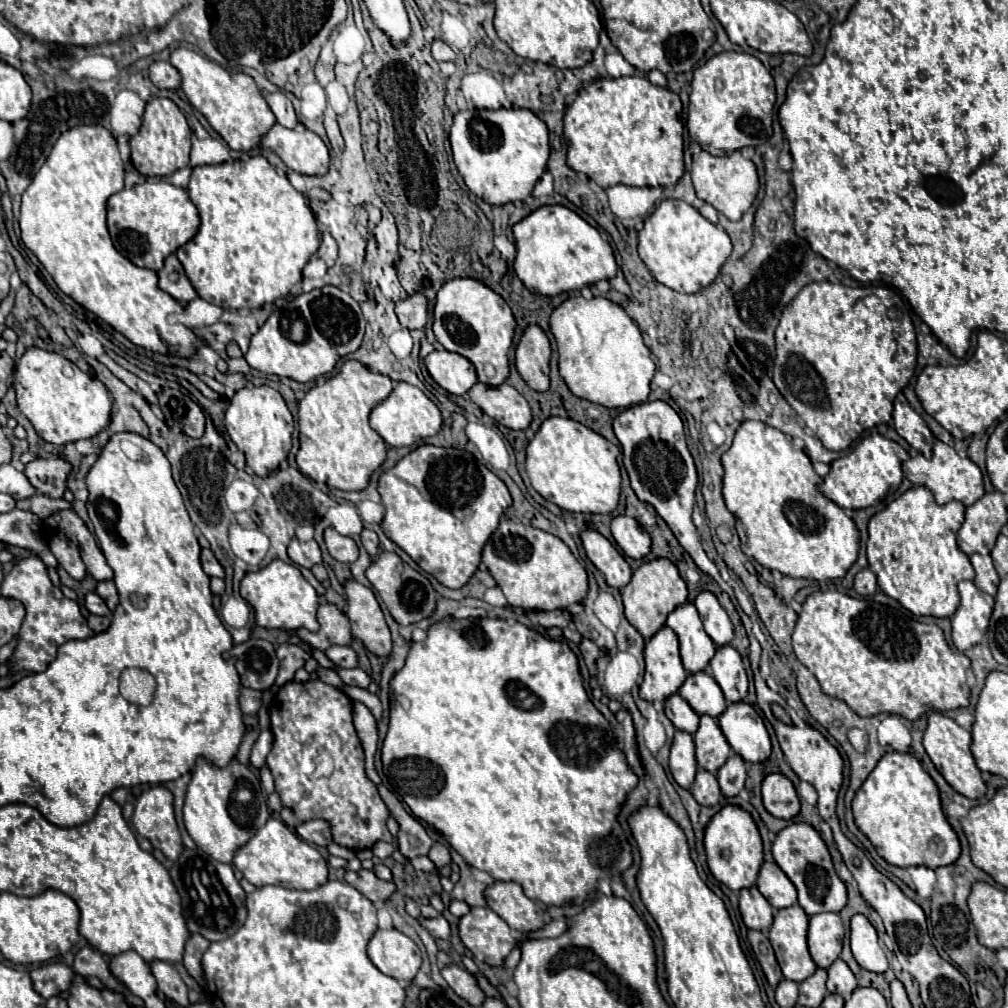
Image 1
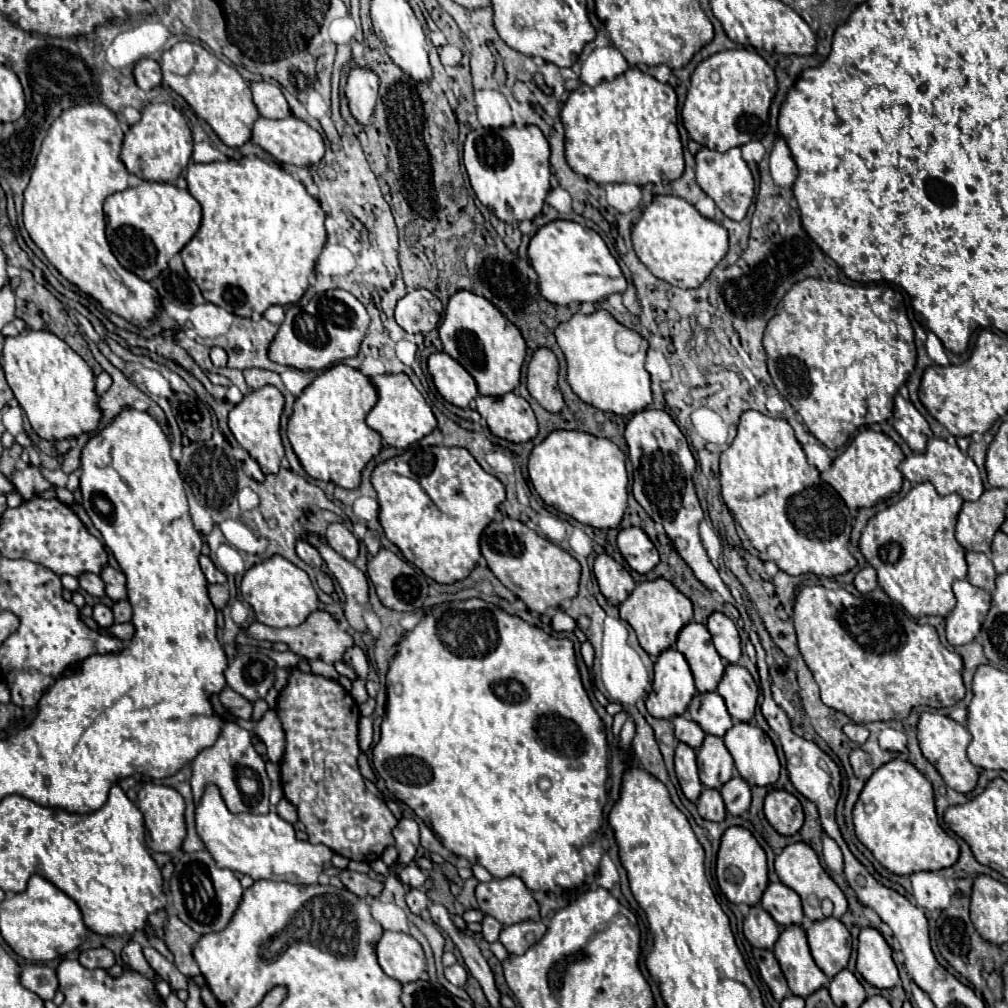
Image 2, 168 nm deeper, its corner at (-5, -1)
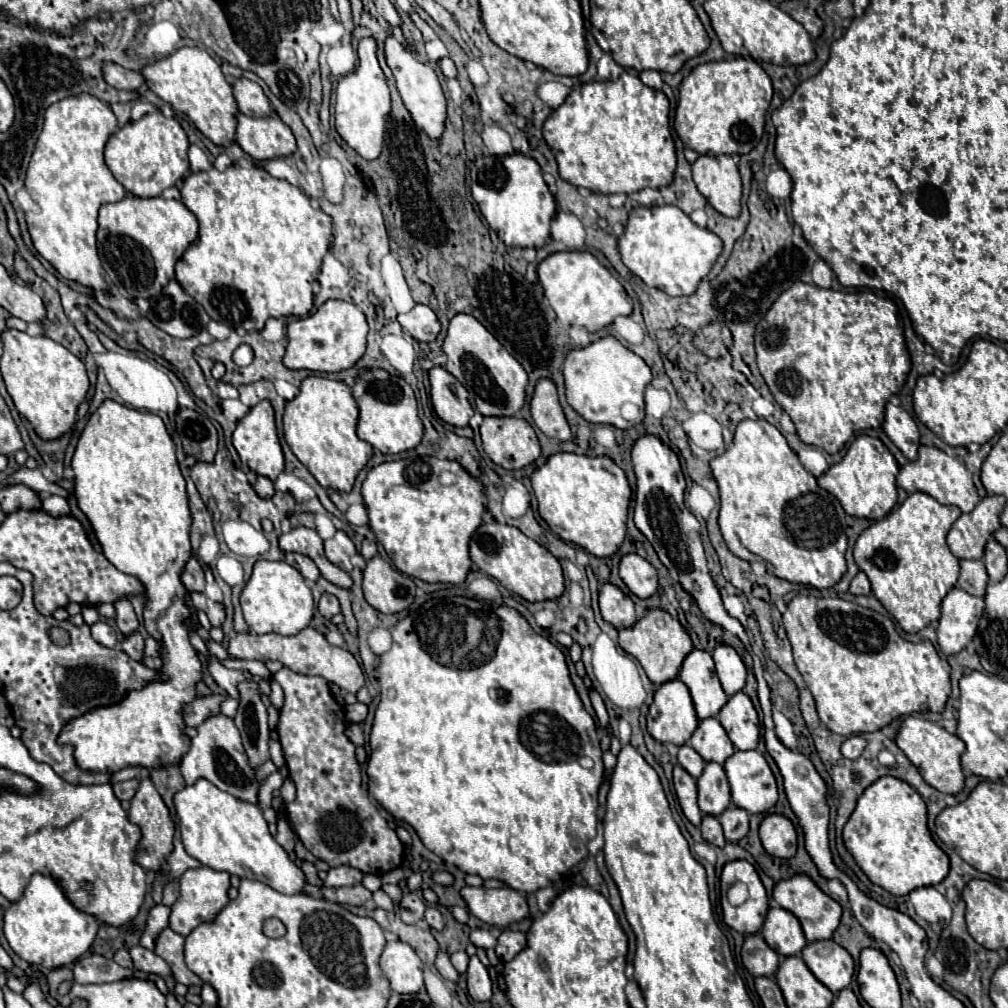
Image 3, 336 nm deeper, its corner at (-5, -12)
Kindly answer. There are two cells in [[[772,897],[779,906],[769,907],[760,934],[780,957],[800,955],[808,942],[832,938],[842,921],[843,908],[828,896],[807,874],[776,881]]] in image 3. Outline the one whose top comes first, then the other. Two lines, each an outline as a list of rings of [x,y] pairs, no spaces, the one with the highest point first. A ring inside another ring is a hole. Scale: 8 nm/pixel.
[[[799,873],[789,879],[776,881],[772,897],[779,903],[780,908],[785,908],[797,916],[808,942],[832,938],[842,921],[842,906],[821,890],[807,874]]]
[[[780,906],[769,907],[760,934],[781,958],[800,955],[808,944],[797,916]]]

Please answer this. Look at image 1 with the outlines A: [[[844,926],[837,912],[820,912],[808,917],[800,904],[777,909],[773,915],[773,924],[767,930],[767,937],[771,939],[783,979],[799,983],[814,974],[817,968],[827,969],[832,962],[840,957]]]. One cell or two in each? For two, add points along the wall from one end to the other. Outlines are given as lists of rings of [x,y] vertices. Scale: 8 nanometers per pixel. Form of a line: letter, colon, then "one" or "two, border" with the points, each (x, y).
A: two, border (809, 917), (806, 942), (811, 959), (816, 966)

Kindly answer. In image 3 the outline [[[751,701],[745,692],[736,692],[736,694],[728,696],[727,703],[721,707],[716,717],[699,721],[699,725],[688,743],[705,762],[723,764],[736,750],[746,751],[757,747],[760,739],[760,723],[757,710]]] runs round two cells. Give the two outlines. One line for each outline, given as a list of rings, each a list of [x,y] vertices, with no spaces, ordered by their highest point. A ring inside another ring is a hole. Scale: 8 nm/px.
[[[736,692],[728,696],[727,703],[716,715],[736,750],[755,749],[760,739],[759,718],[751,701],[745,692]]]
[[[716,717],[700,720],[688,743],[705,762],[723,764],[736,752],[727,732],[724,732]]]

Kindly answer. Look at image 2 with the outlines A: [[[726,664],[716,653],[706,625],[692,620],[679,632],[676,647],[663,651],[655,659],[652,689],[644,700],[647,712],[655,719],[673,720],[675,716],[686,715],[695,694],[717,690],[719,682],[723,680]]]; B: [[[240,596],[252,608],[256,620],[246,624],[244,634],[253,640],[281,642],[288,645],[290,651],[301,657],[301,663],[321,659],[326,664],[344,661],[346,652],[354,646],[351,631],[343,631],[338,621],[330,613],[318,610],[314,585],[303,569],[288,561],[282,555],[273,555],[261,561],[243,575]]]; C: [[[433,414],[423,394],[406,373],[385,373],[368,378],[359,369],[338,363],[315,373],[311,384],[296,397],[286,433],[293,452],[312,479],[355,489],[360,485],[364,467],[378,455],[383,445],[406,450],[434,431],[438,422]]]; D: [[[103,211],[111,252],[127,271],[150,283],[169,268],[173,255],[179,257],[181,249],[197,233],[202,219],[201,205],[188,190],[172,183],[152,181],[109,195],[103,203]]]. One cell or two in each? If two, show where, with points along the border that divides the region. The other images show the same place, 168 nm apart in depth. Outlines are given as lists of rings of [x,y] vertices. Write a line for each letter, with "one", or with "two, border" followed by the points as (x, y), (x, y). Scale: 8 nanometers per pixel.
A: two, border (675, 648), (688, 664), (694, 687), (698, 692)
B: two, border (317, 610), (311, 612), (296, 625), (275, 627), (256, 620)
C: two, border (369, 378), (375, 389), (376, 400), (365, 421), (381, 437), (383, 444)
D: one

